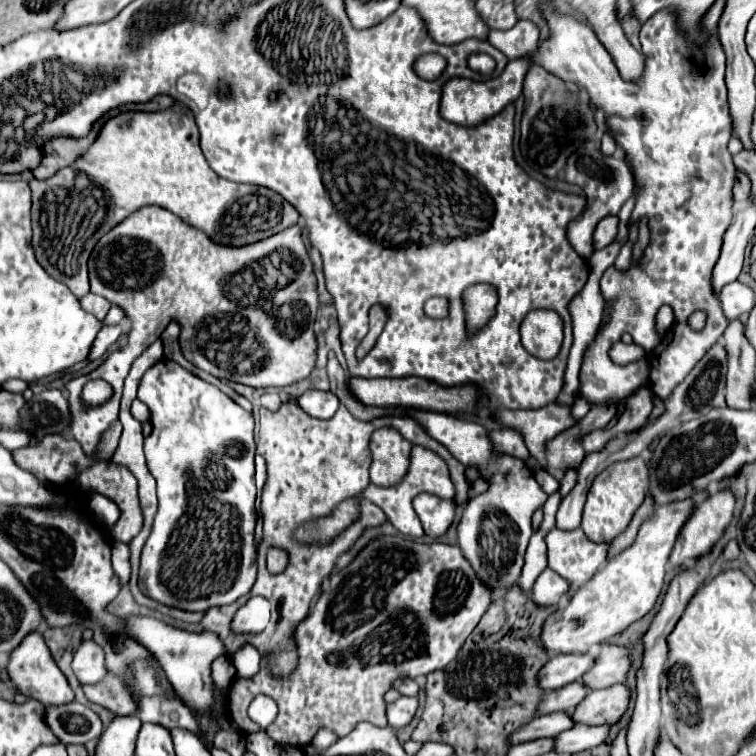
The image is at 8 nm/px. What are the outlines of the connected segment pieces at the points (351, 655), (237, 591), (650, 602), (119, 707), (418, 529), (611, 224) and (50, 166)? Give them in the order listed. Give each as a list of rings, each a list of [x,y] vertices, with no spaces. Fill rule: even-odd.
[[[398,535],[372,539],[346,569],[332,573],[328,583],[330,587],[322,591],[320,599],[310,607],[308,615],[294,631],[298,651],[296,669],[288,677],[274,677],[270,663],[266,663],[268,659],[262,657],[260,671],[254,677],[236,677],[232,681],[228,715],[244,735],[260,731],[246,715],[248,705],[256,695],[268,695],[278,703],[278,717],[264,731],[282,745],[306,747],[320,729],[330,729],[336,737],[346,737],[360,721],[370,721],[378,727],[388,725],[384,695],[392,689],[394,681],[402,677],[416,679],[418,675],[446,667],[458,655],[460,647],[474,631],[474,625],[478,625],[492,603],[490,587],[480,581],[460,547],[446,543],[426,545]],[[350,679],[366,679],[366,687],[354,687],[356,681]]]
[[[162,359],[144,373],[138,399],[148,405],[152,415],[154,429],[144,439],[144,453],[158,485],[158,513],[142,549],[140,587],[156,601],[188,611],[234,603],[238,597],[248,595],[256,581],[254,417],[218,387],[192,375],[172,359]]]
[[[692,497],[658,505],[656,513],[642,523],[634,545],[608,561],[600,573],[596,573],[586,585],[582,585],[582,589],[578,589],[578,593],[574,593],[574,597],[570,597],[564,609],[558,609],[546,619],[542,635],[544,647],[552,653],[586,653],[590,645],[622,633],[634,621],[650,613],[664,587],[670,551],[674,549],[674,543],[696,505],[698,501]]]
[[[108,671],[100,683],[84,685],[84,695],[90,703],[104,707],[118,717],[138,713],[138,701],[124,689],[122,681],[112,671]]]
[[[414,445],[412,447],[412,453],[410,453],[410,467],[408,467],[408,473],[406,477],[394,485],[394,487],[378,487],[374,483],[370,483],[364,491],[364,497],[370,499],[372,503],[376,503],[388,517],[388,521],[404,535],[408,537],[422,537],[424,535],[424,529],[422,524],[416,515],[415,511],[412,511],[412,499],[422,493],[422,491],[428,491],[428,493],[434,493],[442,499],[454,499],[456,495],[456,489],[450,481],[450,475],[448,475],[448,469],[446,469],[446,463],[430,449],[424,449],[420,445]]]
[[[610,215],[608,221],[600,221],[596,231],[594,231],[594,249],[604,249],[606,245],[610,245],[616,235],[618,235],[618,217]]]
[[[54,139],[54,141],[48,141],[44,145],[44,157],[42,157],[42,163],[38,165],[38,169],[34,169],[34,177],[40,179],[40,181],[46,181],[50,177],[54,177],[60,169],[76,163],[86,151],[88,151],[90,145],[84,145],[80,143],[78,139]]]

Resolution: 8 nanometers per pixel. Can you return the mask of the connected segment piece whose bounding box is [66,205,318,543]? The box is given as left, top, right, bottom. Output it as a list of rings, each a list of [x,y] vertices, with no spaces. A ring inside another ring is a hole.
[[[152,205],[152,207],[146,207],[146,209],[140,209],[138,213],[132,213],[130,217],[126,217],[126,221],[122,221],[122,225],[116,225],[114,231],[106,233],[106,237],[102,237],[102,241],[98,241],[98,245],[94,247],[94,253],[90,255],[90,261],[88,261],[88,269],[90,269],[90,291],[96,293],[96,295],[100,295],[100,297],[104,297],[104,299],[108,299],[110,303],[118,305],[120,309],[128,311],[130,321],[132,321],[132,331],[130,331],[130,335],[128,335],[128,345],[126,345],[124,349],[114,351],[98,369],[94,369],[94,371],[88,373],[88,375],[74,377],[74,379],[66,385],[70,409],[74,411],[74,421],[72,421],[70,431],[72,431],[72,437],[82,445],[86,457],[92,461],[92,465],[90,465],[88,469],[84,469],[84,471],[78,475],[80,485],[82,485],[84,489],[88,489],[88,491],[96,491],[96,493],[106,495],[108,499],[112,499],[112,501],[120,507],[120,513],[122,513],[122,515],[120,515],[118,523],[112,527],[112,535],[114,535],[116,541],[128,543],[128,541],[130,541],[132,537],[136,537],[136,535],[140,533],[140,529],[142,529],[142,509],[140,509],[140,499],[138,499],[138,481],[136,481],[136,477],[130,473],[130,469],[126,469],[124,465],[116,465],[116,463],[112,463],[110,459],[98,459],[96,453],[98,453],[98,443],[100,443],[102,435],[110,429],[110,425],[112,425],[114,421],[118,421],[118,409],[120,409],[120,397],[122,397],[122,383],[124,383],[124,379],[126,379],[126,375],[128,375],[128,371],[130,371],[132,361],[134,361],[148,345],[152,345],[152,343],[162,335],[164,327],[166,327],[170,321],[176,321],[176,323],[182,327],[182,353],[184,353],[184,357],[186,357],[192,365],[196,365],[198,369],[208,371],[208,373],[212,373],[212,375],[218,377],[218,379],[230,379],[230,381],[244,383],[244,385],[250,385],[250,387],[286,387],[286,385],[298,383],[298,381],[302,381],[302,379],[308,379],[310,373],[312,373],[314,367],[316,367],[316,351],[318,351],[318,341],[316,341],[316,333],[314,333],[314,321],[316,321],[316,311],[318,311],[316,277],[314,277],[314,269],[312,269],[312,261],[310,261],[308,249],[306,249],[306,245],[304,245],[304,241],[302,241],[302,227],[300,227],[298,223],[292,225],[292,227],[288,227],[288,229],[284,229],[284,231],[280,231],[280,233],[276,233],[276,235],[272,235],[272,237],[268,237],[268,239],[262,239],[262,241],[258,241],[258,243],[250,243],[250,245],[242,245],[242,247],[230,247],[230,245],[220,245],[220,243],[212,241],[202,229],[188,225],[186,221],[182,221],[178,215],[170,213],[168,209],[154,207],[154,205]],[[232,339],[234,339],[234,349],[222,349],[222,345],[228,343],[228,341],[232,341]],[[92,379],[104,379],[106,383],[112,385],[112,391],[114,391],[114,393],[112,393],[112,397],[110,397],[108,401],[104,401],[104,403],[100,403],[100,405],[84,405],[84,401],[82,401],[82,389],[84,389],[84,385],[86,385],[88,381],[92,381]]]

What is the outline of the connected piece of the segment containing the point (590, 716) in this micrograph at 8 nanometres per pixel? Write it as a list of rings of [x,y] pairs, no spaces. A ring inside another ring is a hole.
[[[620,683],[606,689],[590,691],[590,697],[578,705],[574,717],[584,725],[604,725],[616,723],[628,709],[630,703],[630,687]]]

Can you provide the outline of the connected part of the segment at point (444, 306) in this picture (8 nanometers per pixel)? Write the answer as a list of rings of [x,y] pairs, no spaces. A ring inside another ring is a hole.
[[[432,297],[426,301],[424,305],[424,311],[428,317],[434,317],[434,319],[444,319],[450,311],[450,303],[446,301],[446,297]]]

